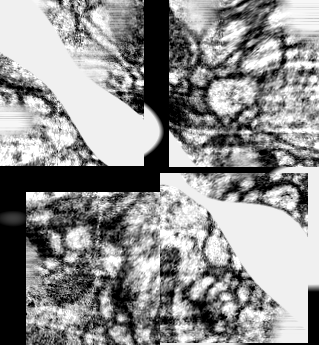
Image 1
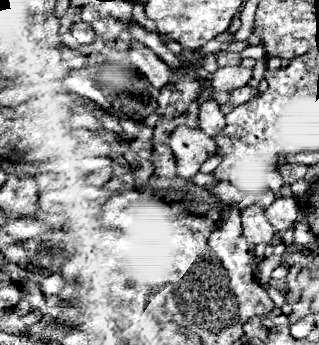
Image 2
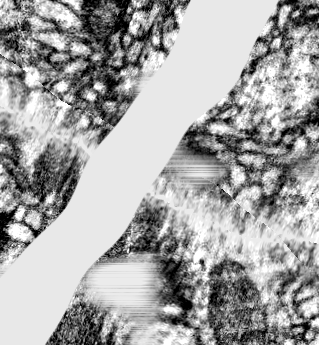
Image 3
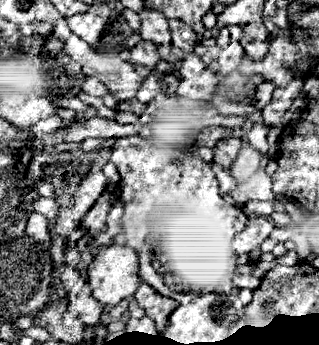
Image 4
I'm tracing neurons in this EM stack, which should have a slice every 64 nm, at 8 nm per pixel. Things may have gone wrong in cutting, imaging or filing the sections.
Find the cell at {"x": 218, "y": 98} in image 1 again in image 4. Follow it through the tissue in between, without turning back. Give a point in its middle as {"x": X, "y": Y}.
{"x": 199, "y": 82}

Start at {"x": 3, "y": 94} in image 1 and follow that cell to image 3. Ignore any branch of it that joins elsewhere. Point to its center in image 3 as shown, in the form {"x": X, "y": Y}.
{"x": 48, "y": 153}

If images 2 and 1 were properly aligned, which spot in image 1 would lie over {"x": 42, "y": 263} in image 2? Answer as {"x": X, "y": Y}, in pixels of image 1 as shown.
{"x": 58, "y": 223}

